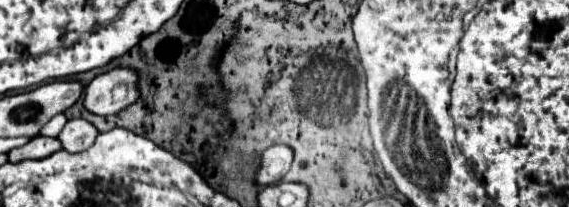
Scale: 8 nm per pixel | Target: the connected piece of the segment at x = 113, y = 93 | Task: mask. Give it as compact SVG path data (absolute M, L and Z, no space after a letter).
M116 68L96 76L86 86L84 108L98 116L112 116L138 98L138 72L130 68Z

